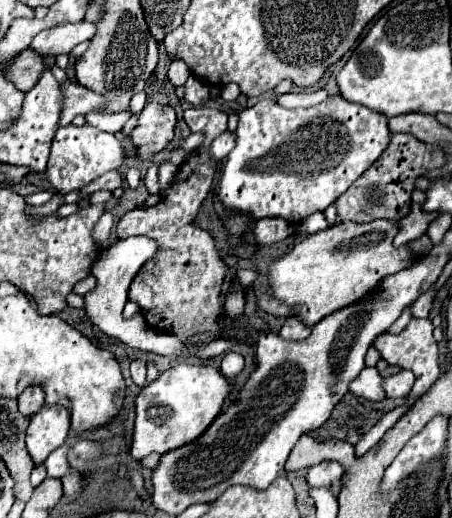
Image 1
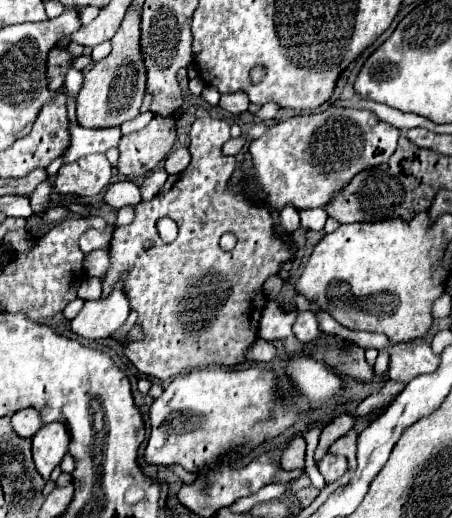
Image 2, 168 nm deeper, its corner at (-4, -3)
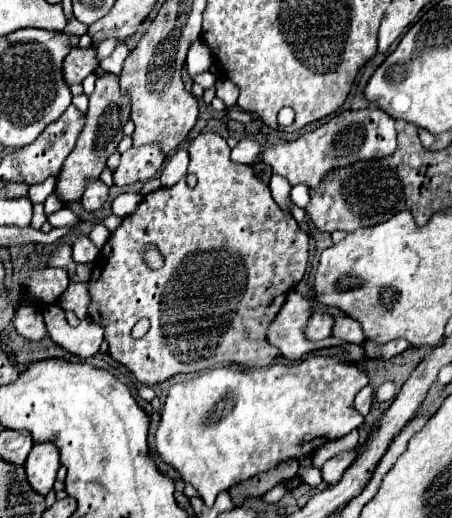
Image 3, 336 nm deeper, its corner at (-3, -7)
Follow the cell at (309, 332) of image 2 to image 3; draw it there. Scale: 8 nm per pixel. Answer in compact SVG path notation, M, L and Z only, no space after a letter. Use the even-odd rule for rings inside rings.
M329 314L311 316L311 320L307 324L307 338L309 340L323 340L323 338L331 336L333 324L335 324L335 318Z

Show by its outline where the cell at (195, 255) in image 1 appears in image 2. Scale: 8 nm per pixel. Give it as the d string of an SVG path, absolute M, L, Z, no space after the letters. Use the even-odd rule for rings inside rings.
M198 118L192 128L190 128L190 154L192 154L192 160L190 164L186 166L186 170L182 170L180 174L176 174L174 178L170 176L168 182L164 184L162 188L162 198L160 194L150 200L150 202L140 202L136 206L136 216L134 220L128 224L128 226L118 226L114 230L114 236L112 236L112 242L110 242L110 256L112 256L112 272L108 274L108 280L104 280L104 292L108 292L108 288L112 288L112 280L116 280L116 272L124 272L124 268L128 268L128 280L126 282L126 294L128 294L128 300L130 300L130 308L138 312L138 322L144 326L144 340L140 342L132 342L132 344L126 344L126 350L124 354L128 356L128 360L138 368L138 372L142 374L148 374L148 376L156 376L158 380L166 380L170 376L176 376L184 370L192 370L192 368L208 368L208 366L228 366L228 364L240 364L244 358L244 352L248 350L248 346L252 344L252 340L256 340L258 336L258 320L260 316L254 316L252 312L260 312L262 308L262 284L268 276L276 274L280 264L286 262L288 258L292 258L292 248L288 242L282 240L282 234L276 232L274 228L274 220L270 218L270 210L268 208L260 208L260 206L254 206L252 200L248 200L248 196L244 196L244 192L240 192L242 186L236 186L236 188L230 188L228 186L228 180L236 168L236 160L232 156L224 156L222 154L222 144L230 138L230 124L226 120L218 120L218 118ZM158 218L172 218L176 224L178 224L178 238L172 242L172 244L166 244L160 240L158 232L156 232L156 220ZM226 232L232 232L236 236L236 246L234 250L230 252L224 252L220 246L218 246L218 240L222 234ZM144 242L150 242L152 246L148 250L142 250L144 248Z

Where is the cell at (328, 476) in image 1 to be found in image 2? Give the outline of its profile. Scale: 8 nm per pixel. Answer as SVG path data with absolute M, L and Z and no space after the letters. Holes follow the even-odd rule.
M326 454L322 458L322 462L318 464L320 474L324 476L326 484L336 482L340 476L344 476L344 472L348 470L348 462L344 456L334 456L334 454Z

